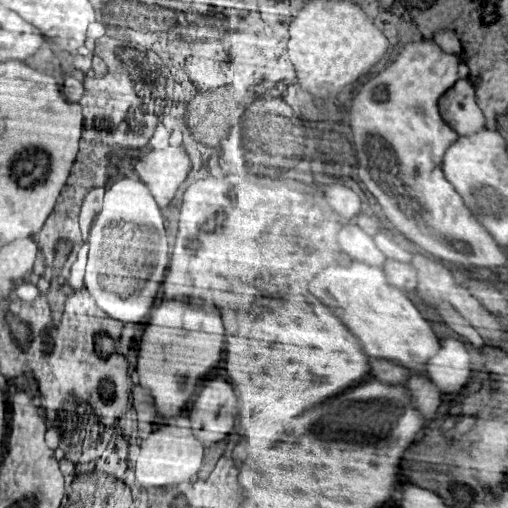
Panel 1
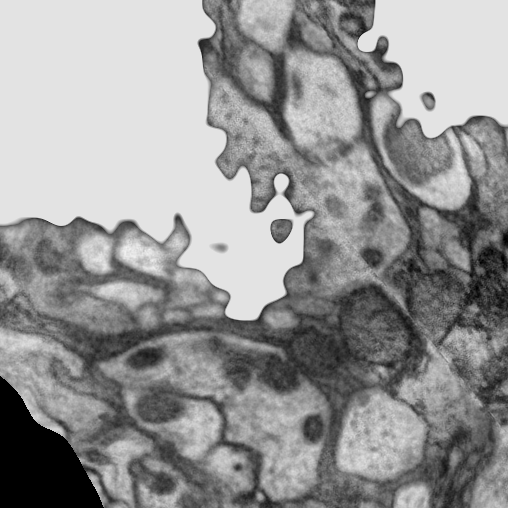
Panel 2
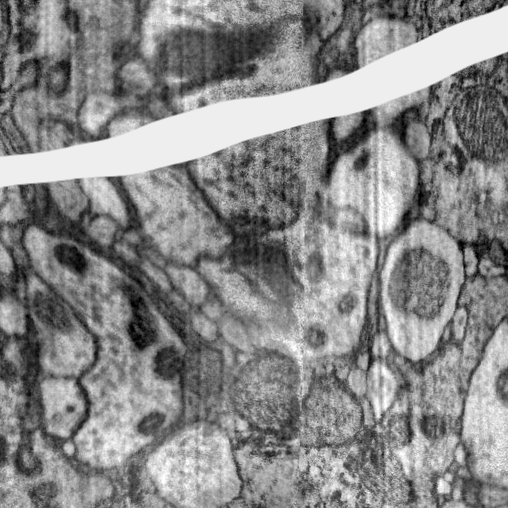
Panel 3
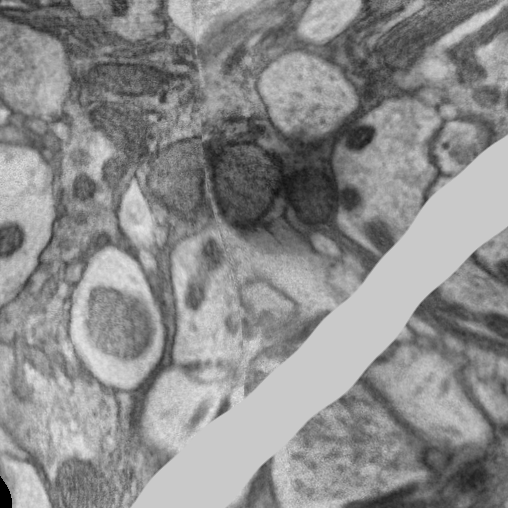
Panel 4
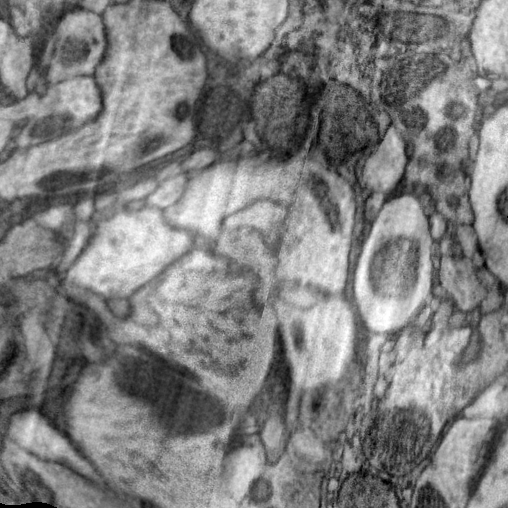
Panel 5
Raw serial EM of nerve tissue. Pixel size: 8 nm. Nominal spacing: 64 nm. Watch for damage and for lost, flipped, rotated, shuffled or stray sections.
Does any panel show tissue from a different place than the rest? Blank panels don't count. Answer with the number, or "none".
none

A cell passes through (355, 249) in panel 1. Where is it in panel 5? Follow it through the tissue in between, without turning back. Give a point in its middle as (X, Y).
(168, 191)

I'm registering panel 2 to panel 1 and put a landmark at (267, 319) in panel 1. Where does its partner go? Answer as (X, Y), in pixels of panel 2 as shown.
(268, 178)

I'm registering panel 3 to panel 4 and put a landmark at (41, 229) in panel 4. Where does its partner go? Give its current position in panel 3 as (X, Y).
(480, 389)

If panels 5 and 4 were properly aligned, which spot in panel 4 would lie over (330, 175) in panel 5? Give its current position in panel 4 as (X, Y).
(193, 241)

